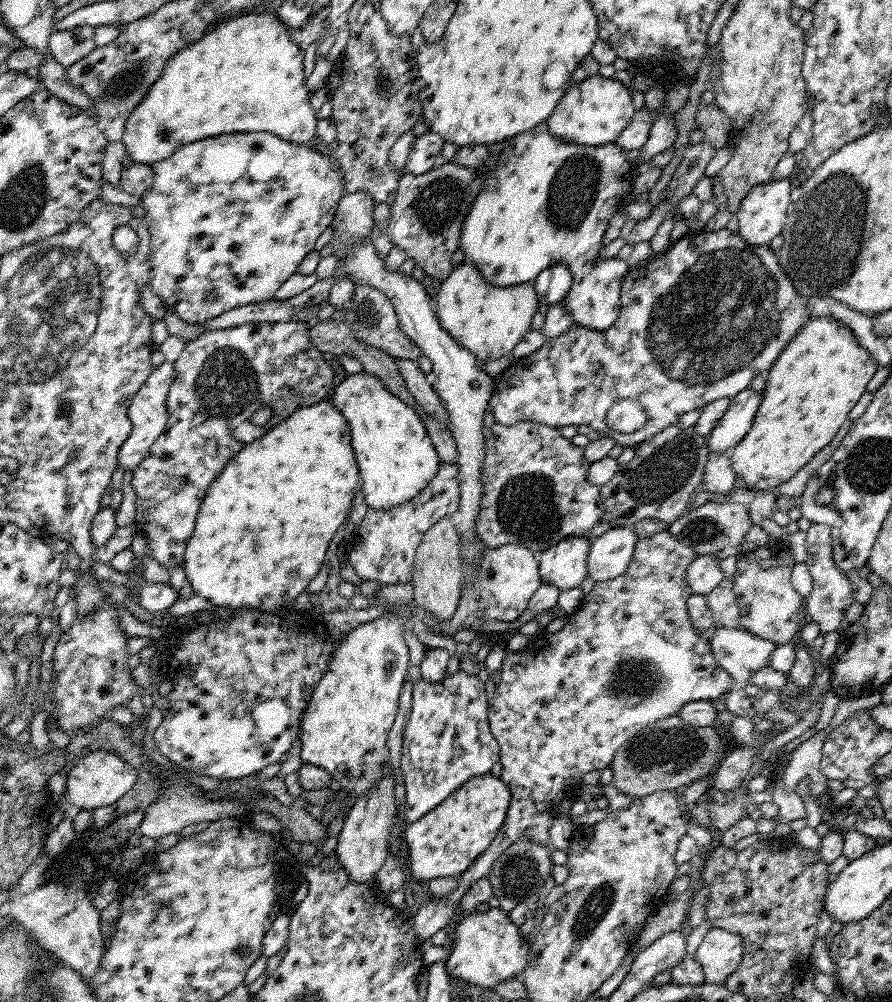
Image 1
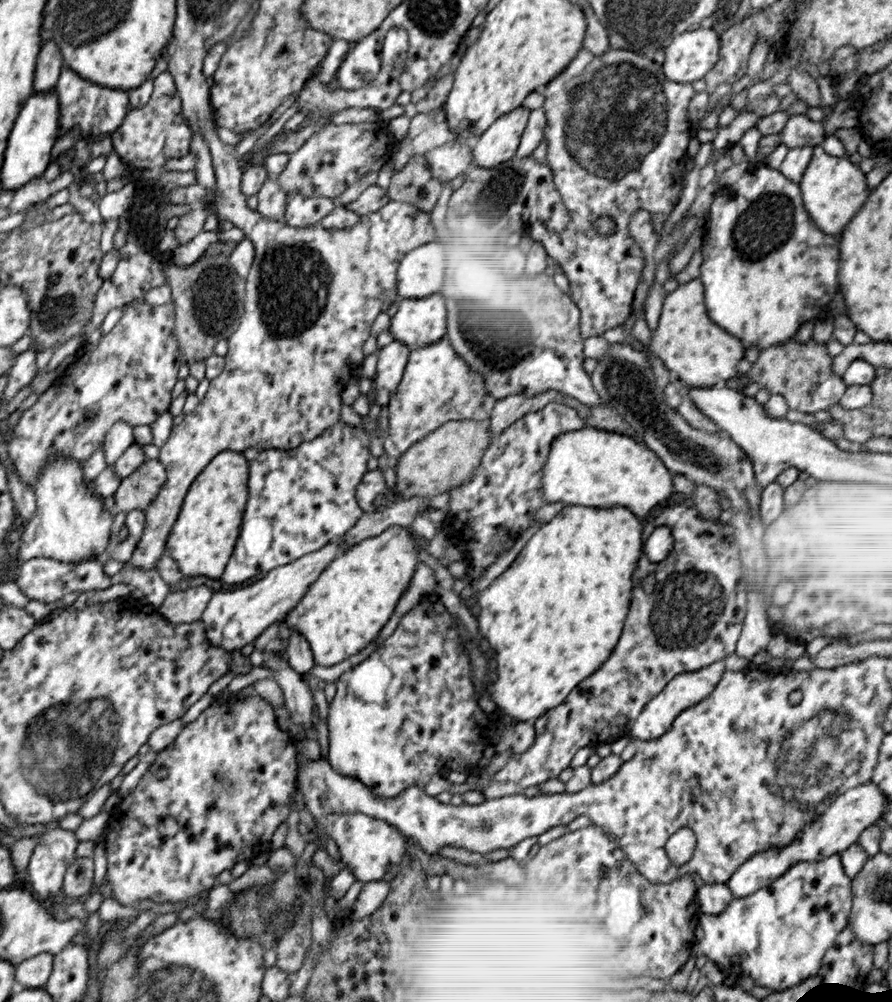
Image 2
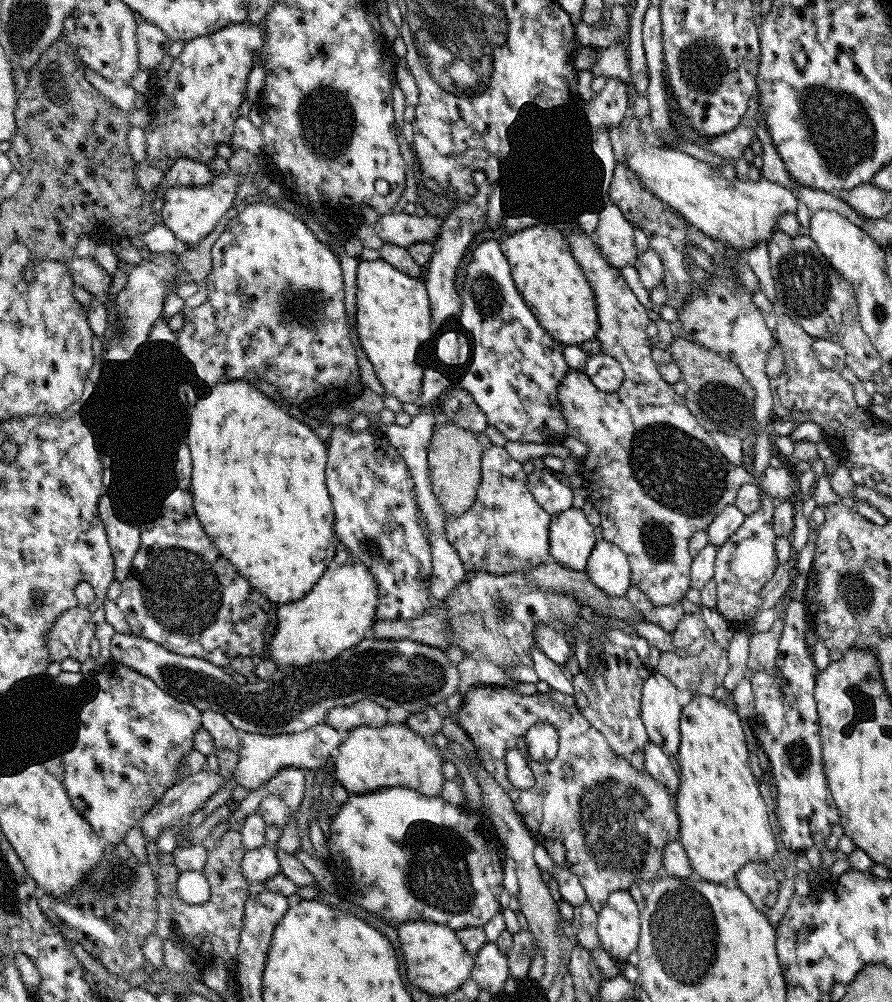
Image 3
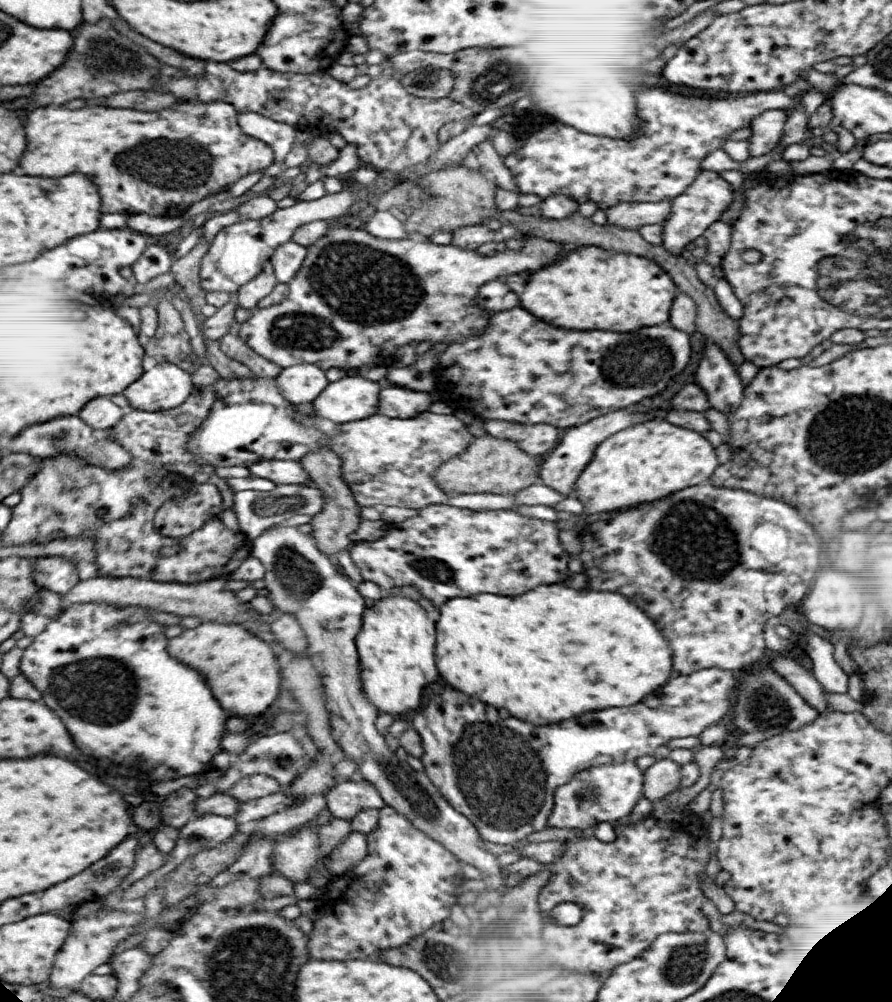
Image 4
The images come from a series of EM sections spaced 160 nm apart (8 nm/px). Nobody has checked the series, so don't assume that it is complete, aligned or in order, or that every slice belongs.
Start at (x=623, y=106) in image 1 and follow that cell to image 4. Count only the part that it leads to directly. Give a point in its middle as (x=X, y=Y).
(x=13, y=729)

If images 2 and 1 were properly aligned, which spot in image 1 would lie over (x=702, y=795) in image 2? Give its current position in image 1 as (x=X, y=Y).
(x=43, y=437)

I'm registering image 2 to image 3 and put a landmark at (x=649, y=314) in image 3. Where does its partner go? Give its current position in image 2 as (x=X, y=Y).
(x=178, y=418)

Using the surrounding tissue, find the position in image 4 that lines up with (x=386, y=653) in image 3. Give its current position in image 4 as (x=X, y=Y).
(x=331, y=593)

